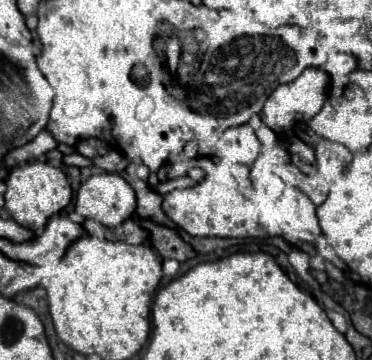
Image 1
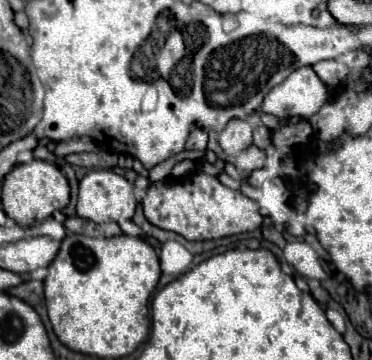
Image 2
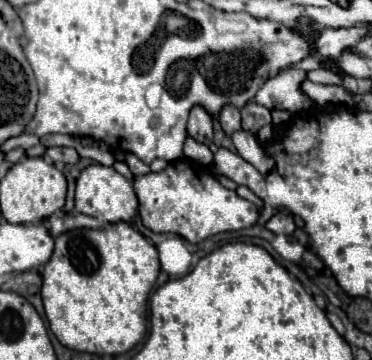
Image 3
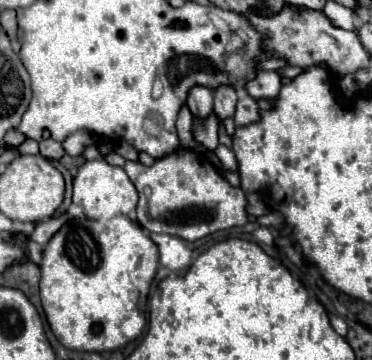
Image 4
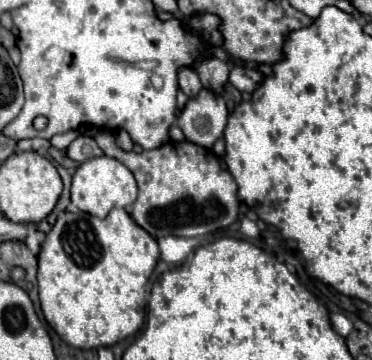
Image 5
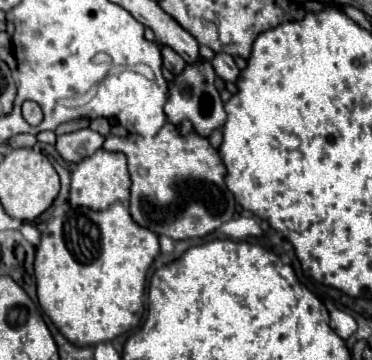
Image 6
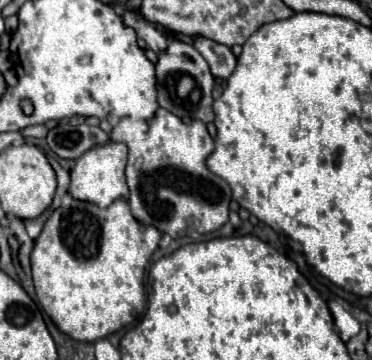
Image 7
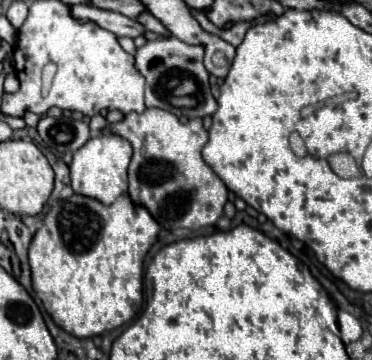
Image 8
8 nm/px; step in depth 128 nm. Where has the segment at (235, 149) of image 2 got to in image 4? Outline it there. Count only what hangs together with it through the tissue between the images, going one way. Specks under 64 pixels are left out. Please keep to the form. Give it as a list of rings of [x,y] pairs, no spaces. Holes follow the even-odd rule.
[[[220,86],[212,90],[214,94],[214,112],[220,120],[234,116],[234,108],[236,108],[236,90],[232,86]]]

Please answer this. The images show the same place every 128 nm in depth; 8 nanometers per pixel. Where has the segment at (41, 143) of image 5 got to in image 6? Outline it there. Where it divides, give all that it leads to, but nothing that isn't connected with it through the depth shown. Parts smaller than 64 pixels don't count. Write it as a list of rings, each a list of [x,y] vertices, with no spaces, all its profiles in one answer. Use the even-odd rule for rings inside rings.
[[[16,134],[16,136],[12,136],[12,140],[6,140],[6,144],[10,146],[10,148],[32,148],[32,146],[36,146],[36,136],[32,136],[32,134]]]

